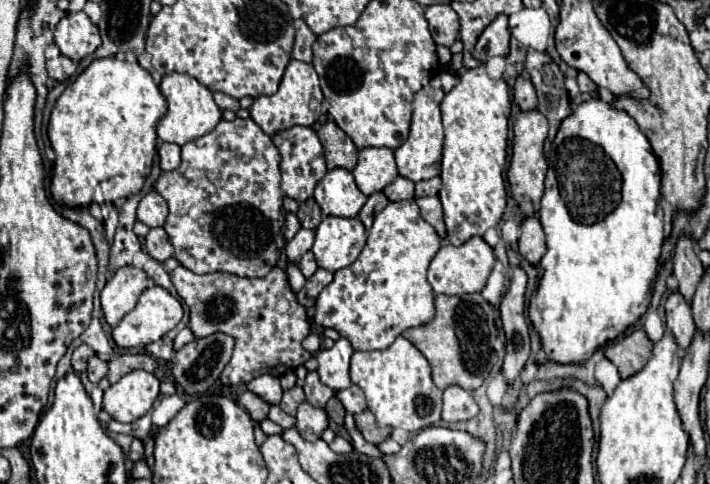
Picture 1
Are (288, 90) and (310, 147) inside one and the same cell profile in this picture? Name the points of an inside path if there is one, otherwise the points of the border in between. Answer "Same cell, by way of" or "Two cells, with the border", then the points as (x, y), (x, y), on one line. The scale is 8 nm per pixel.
Two cells, with the border (272, 137), (275, 134), (277, 134), (277, 132), (283, 132), (283, 130), (288, 130), (293, 126), (301, 125), (306, 127), (315, 127)

